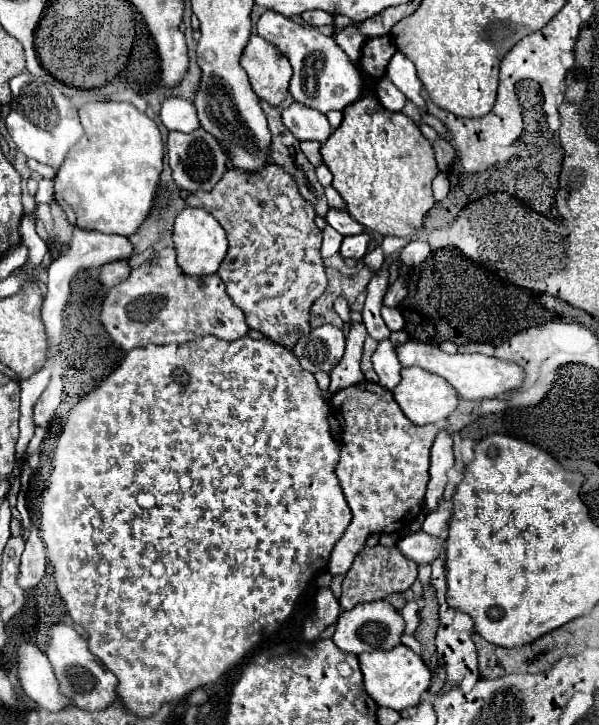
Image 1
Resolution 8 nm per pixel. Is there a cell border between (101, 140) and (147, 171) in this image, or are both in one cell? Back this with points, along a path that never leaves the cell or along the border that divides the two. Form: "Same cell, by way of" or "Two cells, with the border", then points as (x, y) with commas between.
Same cell, by way of (121, 166)

